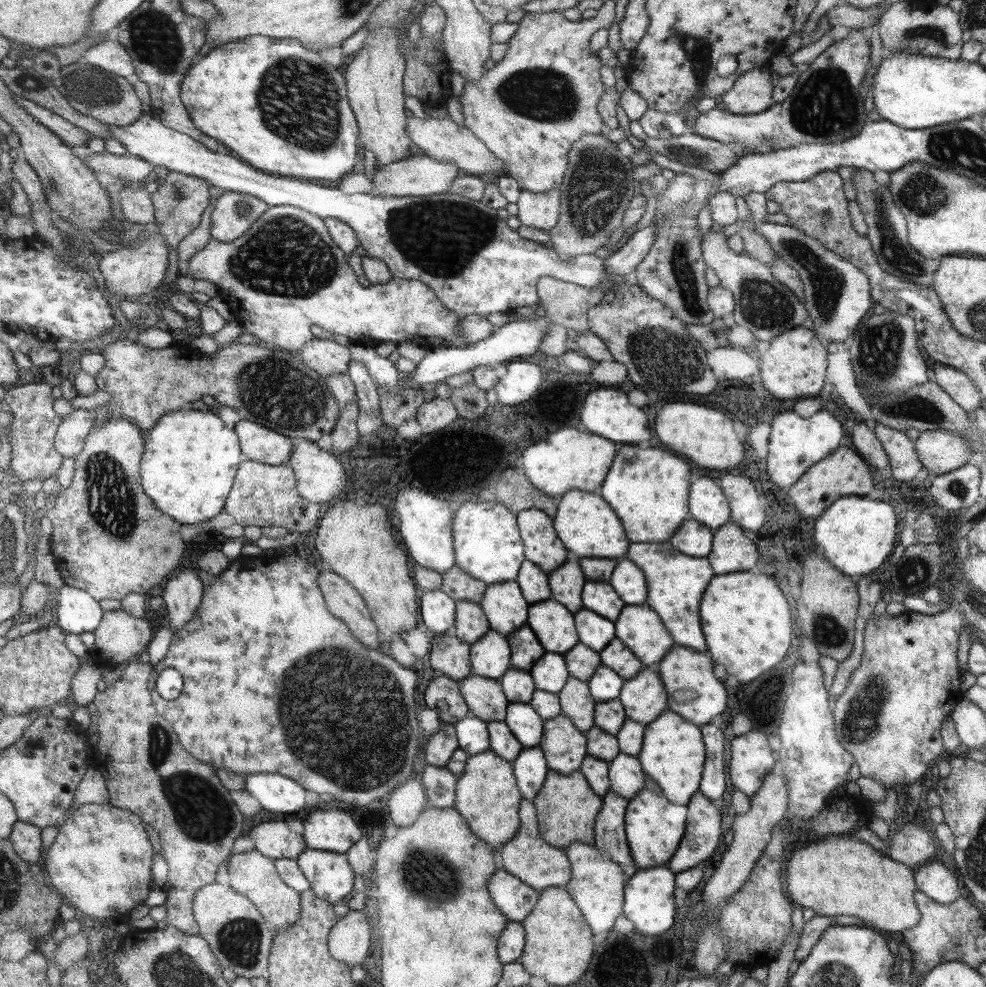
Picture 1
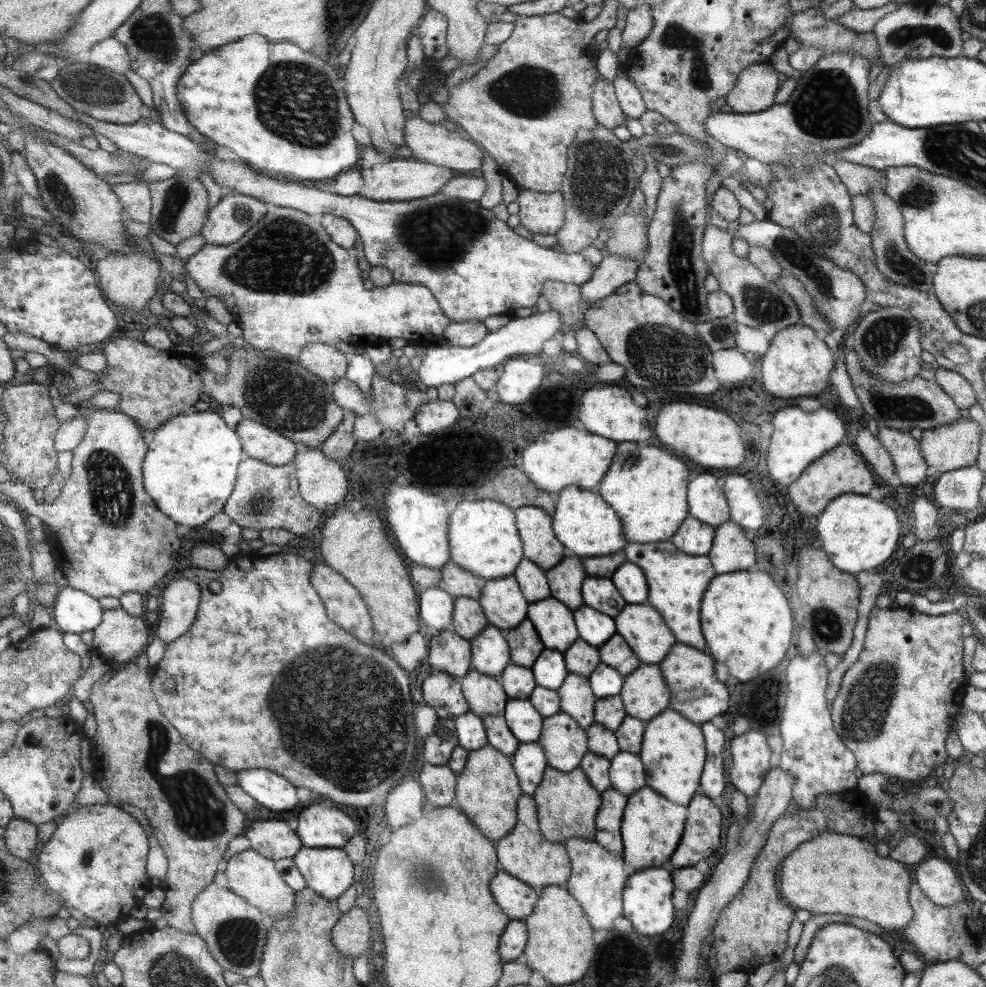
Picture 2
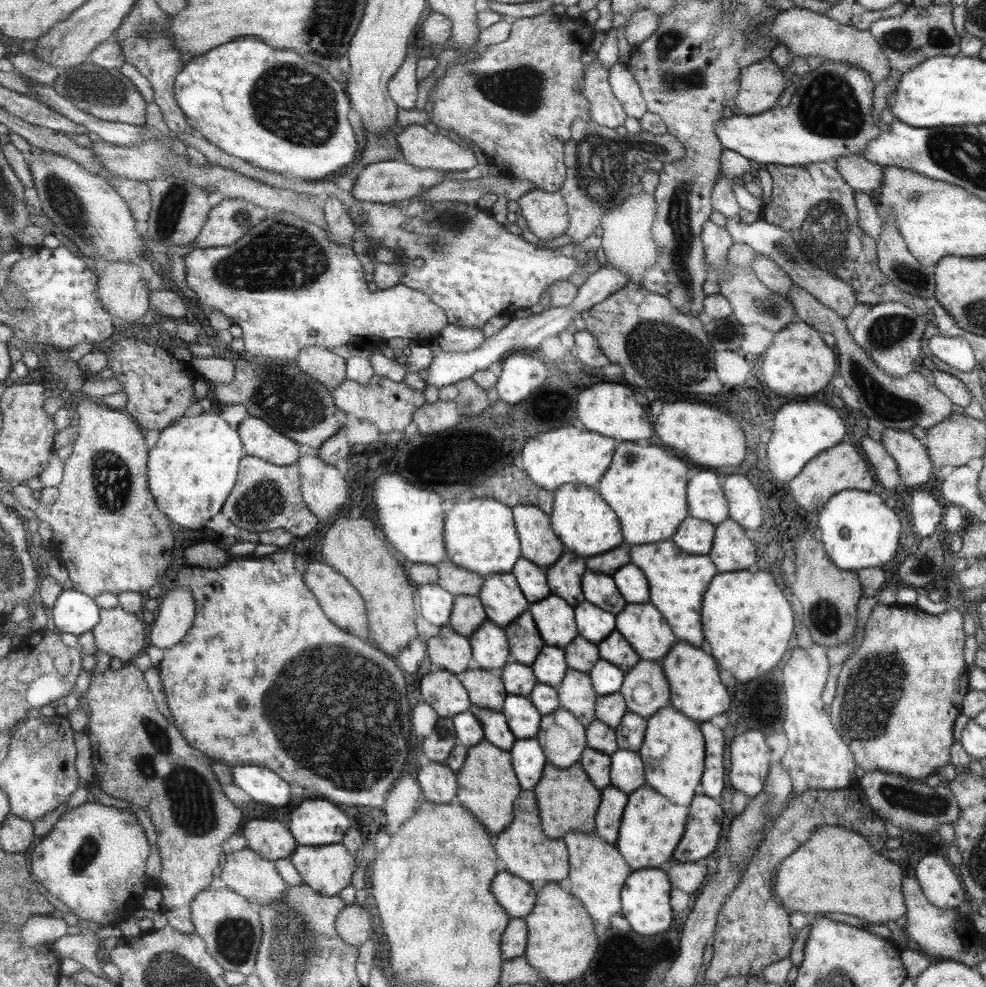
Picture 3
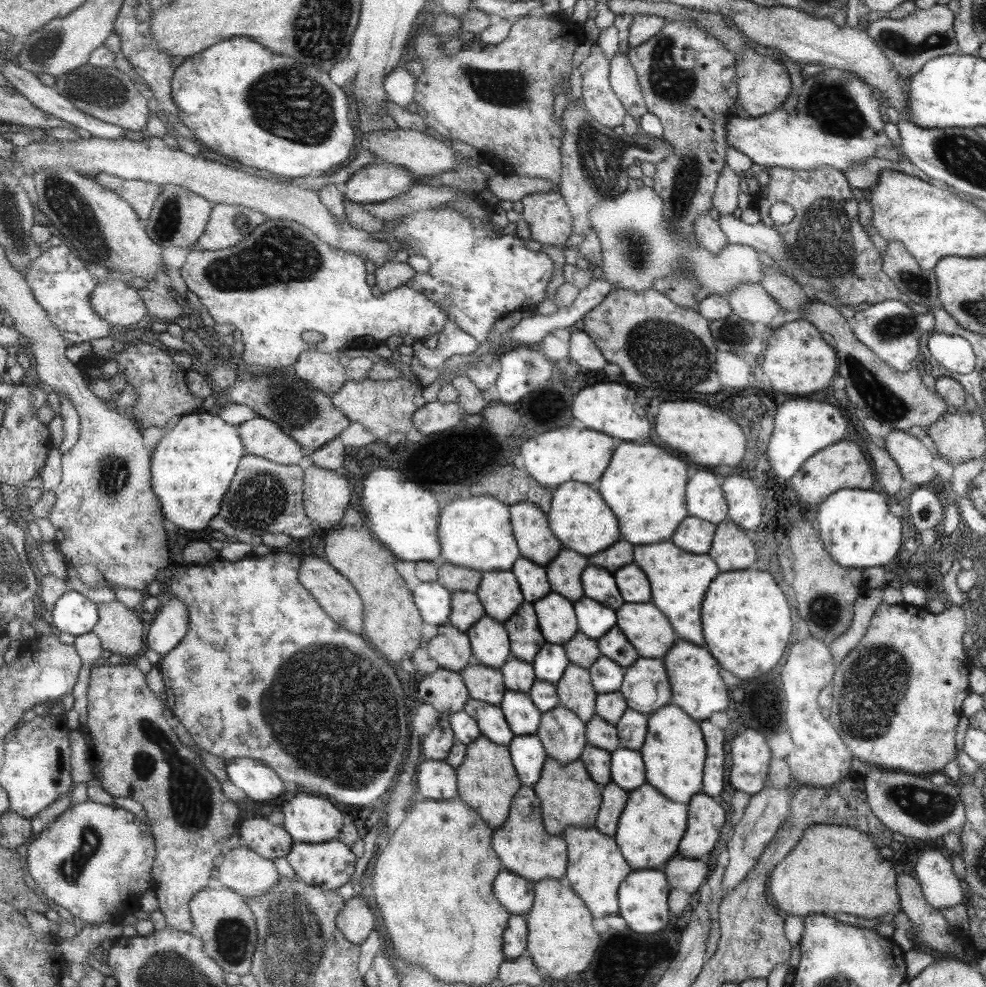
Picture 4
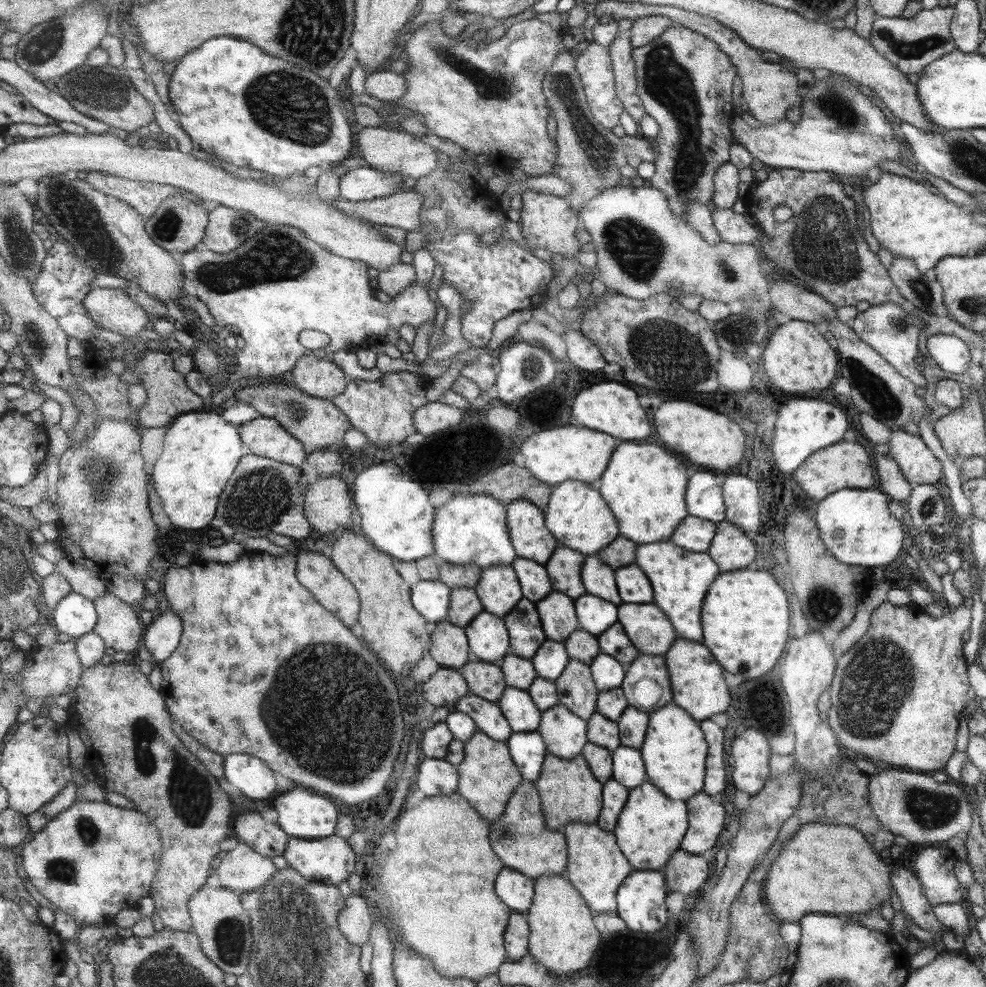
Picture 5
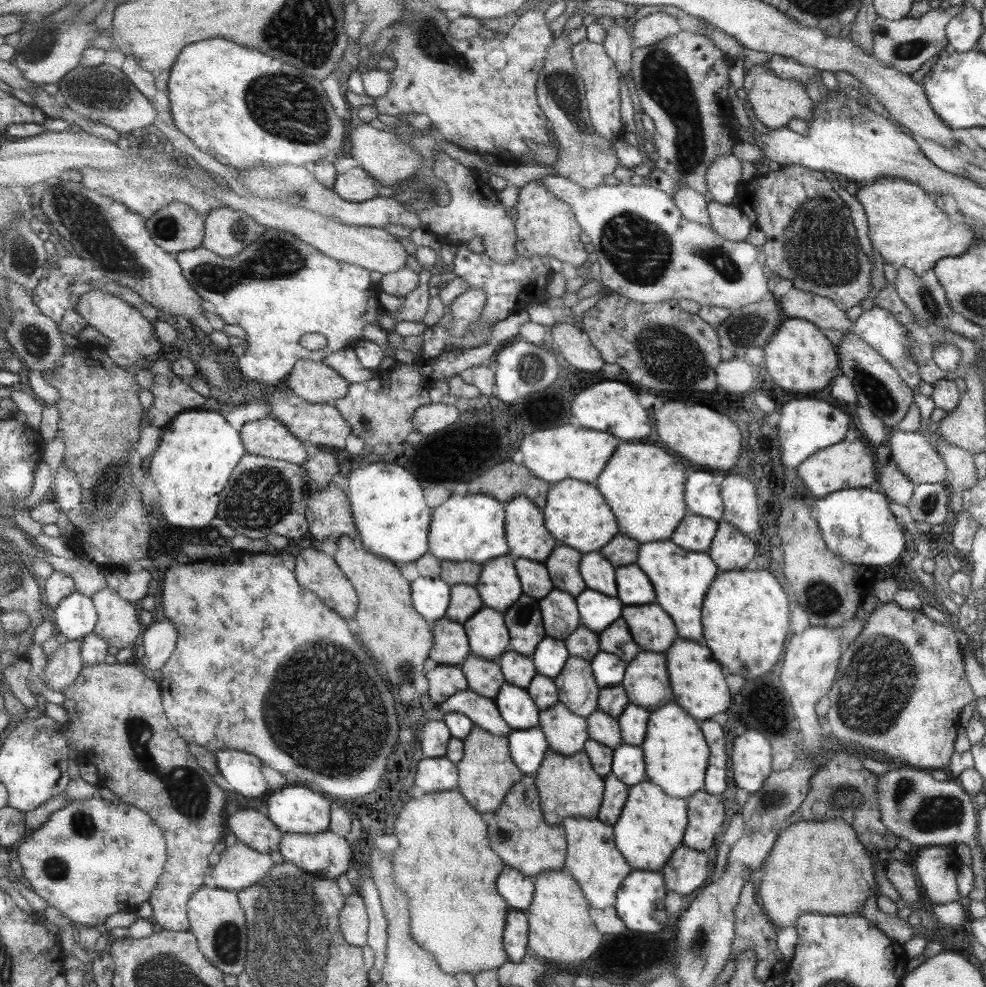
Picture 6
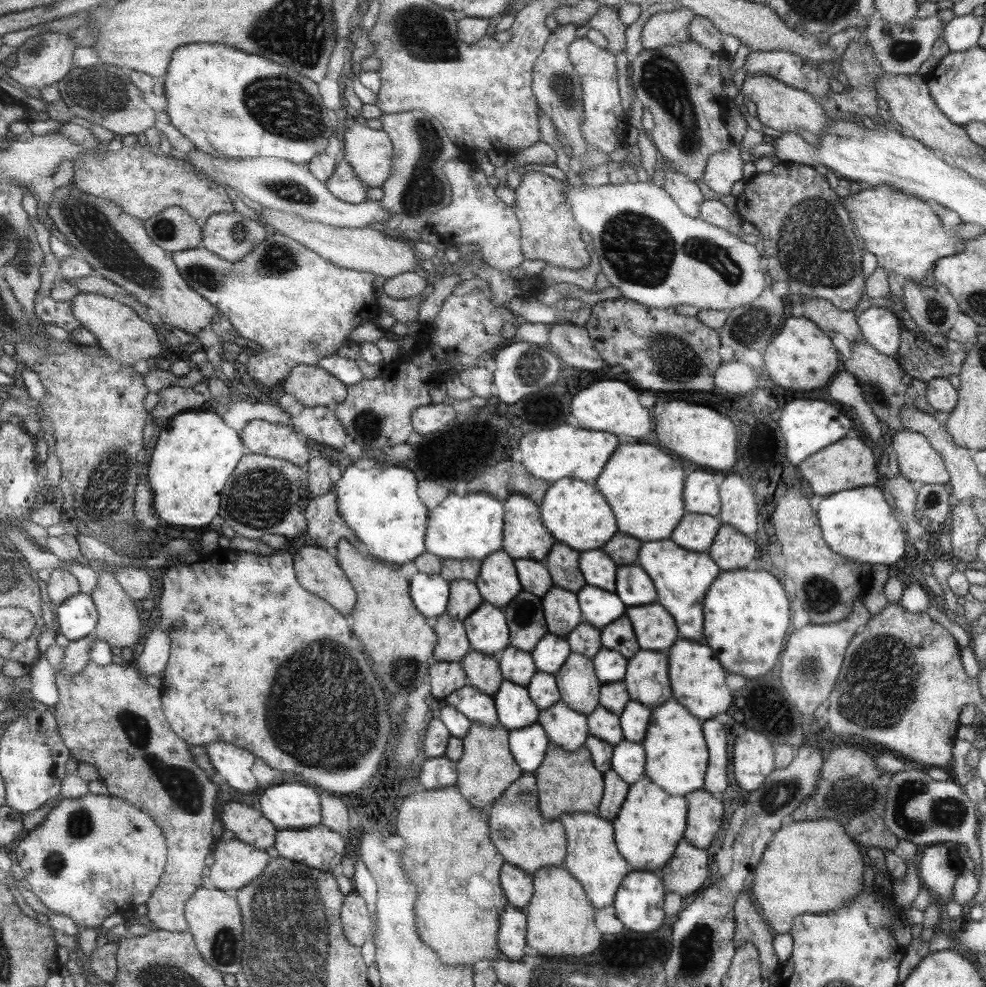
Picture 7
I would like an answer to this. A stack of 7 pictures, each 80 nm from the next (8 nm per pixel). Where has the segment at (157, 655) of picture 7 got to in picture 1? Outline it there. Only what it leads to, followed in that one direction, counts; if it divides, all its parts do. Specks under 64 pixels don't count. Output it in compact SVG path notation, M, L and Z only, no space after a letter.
M194 570L174 572L164 584L162 598L168 611L167 620L172 631L183 630L193 616L205 596L205 585Z

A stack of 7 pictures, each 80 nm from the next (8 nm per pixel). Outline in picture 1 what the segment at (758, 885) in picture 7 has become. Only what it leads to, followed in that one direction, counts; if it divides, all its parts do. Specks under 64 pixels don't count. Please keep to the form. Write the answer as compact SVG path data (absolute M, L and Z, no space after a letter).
M827 835L824 840L812 840L805 847L799 847L799 850L795 850L787 860L785 878L787 883L785 890L793 900L794 906L811 909L815 915L847 914L860 918L868 928L887 932L901 932L913 928L920 920L920 911L912 899L916 884L913 884L911 867L903 866L900 861L894 861L871 845L849 835L841 837Z

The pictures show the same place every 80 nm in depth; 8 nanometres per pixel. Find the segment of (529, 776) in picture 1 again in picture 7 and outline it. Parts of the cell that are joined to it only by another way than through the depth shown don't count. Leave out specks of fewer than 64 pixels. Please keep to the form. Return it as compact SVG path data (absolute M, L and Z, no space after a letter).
M539 721L510 731L512 753L521 768L530 773L534 773L541 766L549 743L548 735Z

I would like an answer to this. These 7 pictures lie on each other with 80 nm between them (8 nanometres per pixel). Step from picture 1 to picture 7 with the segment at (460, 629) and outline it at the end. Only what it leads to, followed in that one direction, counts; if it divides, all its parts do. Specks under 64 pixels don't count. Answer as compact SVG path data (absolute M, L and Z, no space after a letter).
M454 580L450 583L448 612L452 617L464 621L485 602L480 588L470 580Z

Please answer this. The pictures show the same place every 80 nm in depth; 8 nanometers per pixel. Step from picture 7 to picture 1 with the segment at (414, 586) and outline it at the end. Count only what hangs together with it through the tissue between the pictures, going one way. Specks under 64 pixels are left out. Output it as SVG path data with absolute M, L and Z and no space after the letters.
M442 589L423 590L421 614L424 624L436 635L456 626L456 600Z

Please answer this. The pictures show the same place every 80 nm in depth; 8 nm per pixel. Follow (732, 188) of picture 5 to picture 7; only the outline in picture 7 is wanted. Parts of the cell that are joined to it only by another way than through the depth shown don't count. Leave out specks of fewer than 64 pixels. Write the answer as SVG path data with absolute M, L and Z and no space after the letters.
M729 143L725 150L715 152L708 160L702 176L703 182L718 195L728 195L731 184L743 179L743 162L737 145Z

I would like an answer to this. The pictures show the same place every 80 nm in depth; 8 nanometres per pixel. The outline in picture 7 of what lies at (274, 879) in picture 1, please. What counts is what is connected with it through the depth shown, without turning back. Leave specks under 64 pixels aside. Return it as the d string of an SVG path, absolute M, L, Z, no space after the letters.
M231 839L227 842L219 840L214 846L213 855L215 862L208 871L209 877L215 888L230 893L236 893L242 888L251 886L250 882L261 876L264 868L268 867L272 859L266 851L255 848L253 845L243 842L241 839Z

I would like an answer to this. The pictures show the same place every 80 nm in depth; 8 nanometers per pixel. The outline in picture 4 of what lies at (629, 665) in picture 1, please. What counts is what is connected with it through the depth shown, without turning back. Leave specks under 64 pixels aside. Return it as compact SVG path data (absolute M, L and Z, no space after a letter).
M617 626L605 632L605 635L601 636L601 639L596 642L601 654L616 661L618 665L621 665L621 668L626 669L639 658L639 653Z

